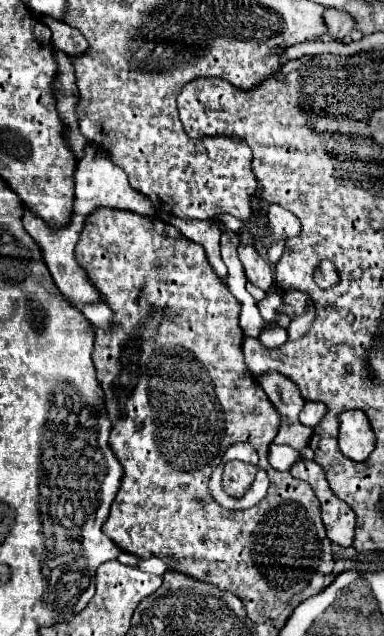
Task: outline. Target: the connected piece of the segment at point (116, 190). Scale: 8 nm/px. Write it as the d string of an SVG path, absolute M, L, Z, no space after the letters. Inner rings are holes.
M87 142L83 148L83 158L79 160L79 166L75 170L75 206L74 214L89 216L99 206L111 206L117 210L135 210L137 214L149 216L151 214L151 204L149 198L139 194L135 188L129 184L129 176L125 174L123 168L115 166L111 158L99 150L93 142ZM101 180L101 182L97 182Z

